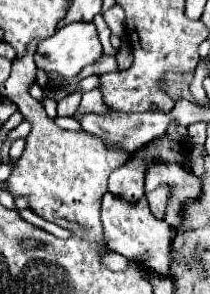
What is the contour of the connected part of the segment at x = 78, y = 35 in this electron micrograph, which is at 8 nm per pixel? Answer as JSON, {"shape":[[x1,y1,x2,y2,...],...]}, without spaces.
{"shape":[[71,23,57,29,49,39,43,39,35,51,35,65,45,73,59,73,63,77,75,77,85,65,95,63,101,57,101,41,97,37,97,29,93,23]]}

